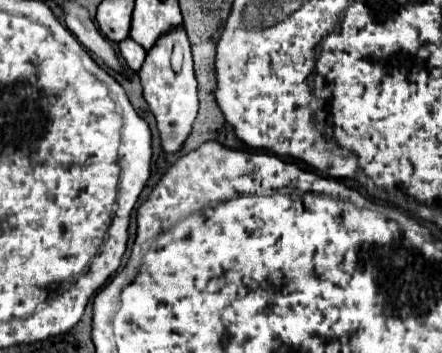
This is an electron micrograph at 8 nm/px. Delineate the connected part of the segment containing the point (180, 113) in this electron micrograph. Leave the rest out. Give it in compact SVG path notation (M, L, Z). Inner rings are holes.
M181 25L181 29L167 33L167 37L161 37L161 41L157 41L157 45L153 45L153 49L149 49L149 53L147 53L147 57L145 57L145 61L139 69L139 77L141 77L145 101L149 103L149 109L157 119L163 149L167 153L179 151L183 141L187 139L187 135L191 131L195 117L197 117L197 103L199 103L197 101L197 81L195 81L195 75L193 75L191 43L187 39L183 25ZM175 41L179 41L185 49L181 71L173 71L173 67L171 67L171 51L173 51Z

